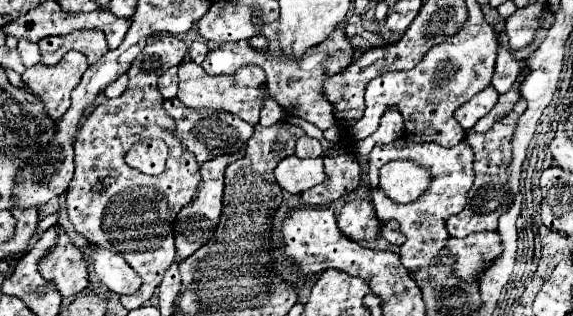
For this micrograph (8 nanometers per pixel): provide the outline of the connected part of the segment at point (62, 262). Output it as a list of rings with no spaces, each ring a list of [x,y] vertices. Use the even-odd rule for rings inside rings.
[[[61,229],[53,251],[45,255],[39,263],[39,271],[49,283],[57,287],[63,299],[73,297],[77,289],[85,289],[89,285],[87,261],[81,249],[71,241],[71,237]]]

